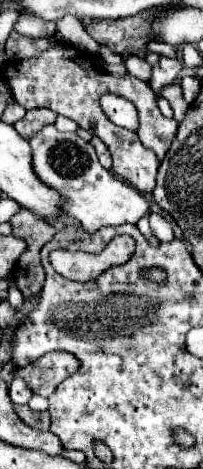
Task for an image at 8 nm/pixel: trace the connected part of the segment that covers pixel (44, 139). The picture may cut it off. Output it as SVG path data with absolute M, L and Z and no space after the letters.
M49 124L43 126L33 138L29 138L29 144L37 178L61 194L61 210L77 218L87 232L95 232L101 226L117 226L125 222L137 224L141 216L151 212L145 196L105 170L91 142L85 142L75 132L59 132L55 124Z

